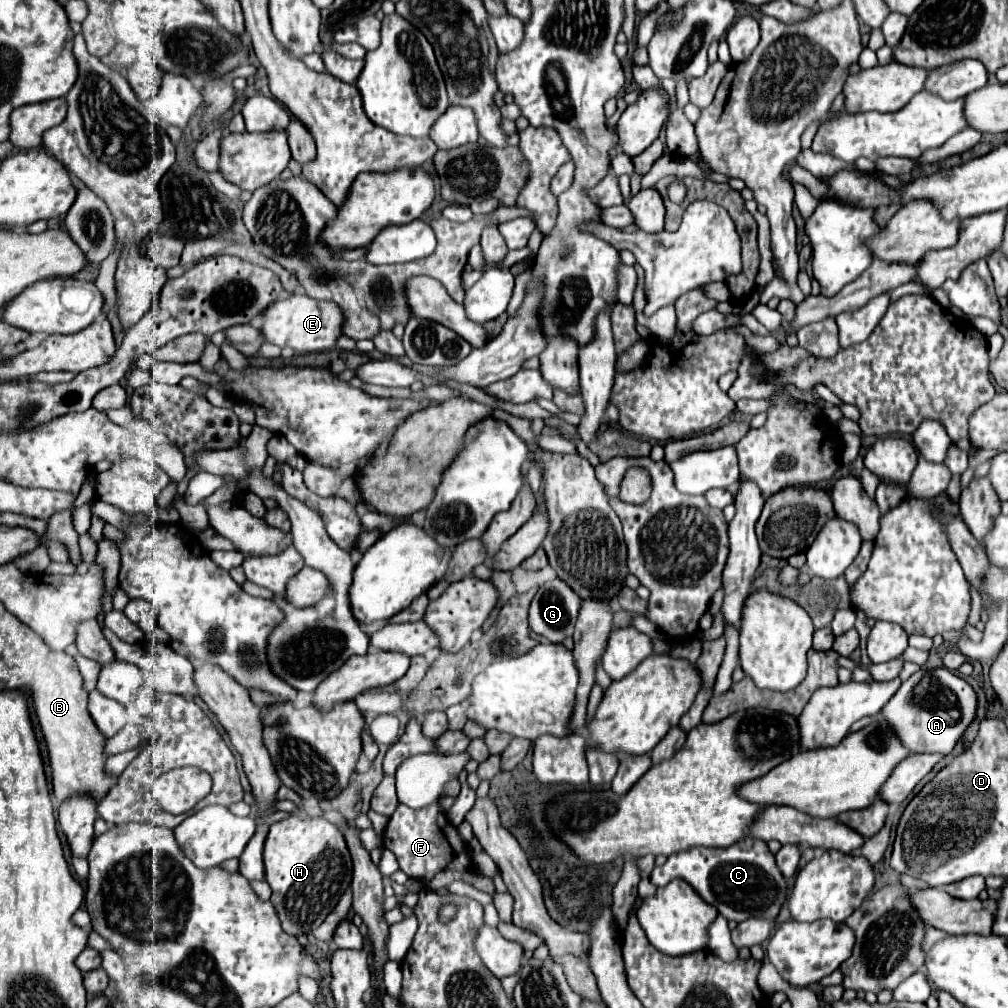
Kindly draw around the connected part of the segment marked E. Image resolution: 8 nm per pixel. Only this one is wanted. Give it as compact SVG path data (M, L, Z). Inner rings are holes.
M292 294L284 300L274 302L266 310L266 318L260 330L266 342L272 342L280 348L290 346L296 352L322 352L336 346L338 338L342 336L342 326L344 326L344 312L336 302L314 300L306 294Z

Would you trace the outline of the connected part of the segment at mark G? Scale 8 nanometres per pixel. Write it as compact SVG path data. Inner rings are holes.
M560 578L544 582L528 610L532 632L548 642L560 644L574 632L580 602L578 594L574 594L574 590L570 590L570 586Z

